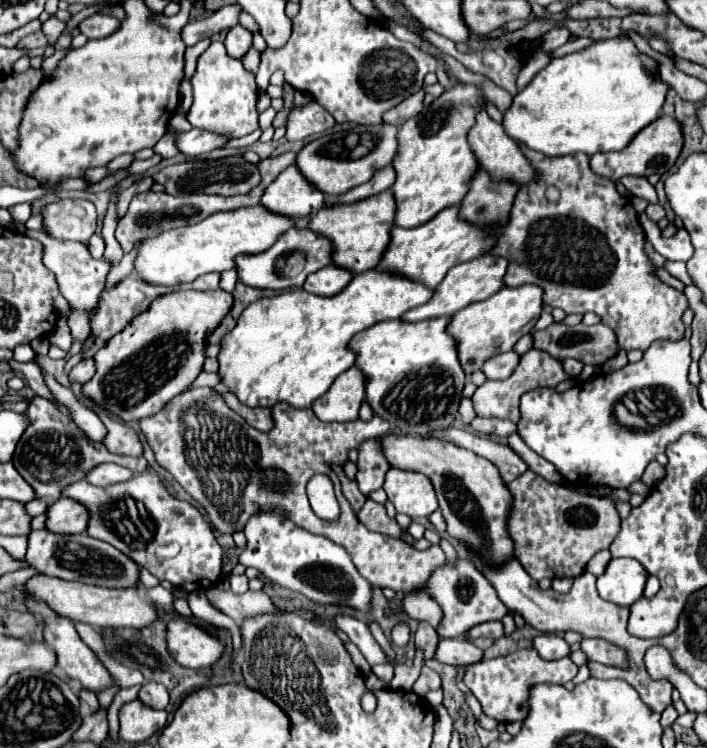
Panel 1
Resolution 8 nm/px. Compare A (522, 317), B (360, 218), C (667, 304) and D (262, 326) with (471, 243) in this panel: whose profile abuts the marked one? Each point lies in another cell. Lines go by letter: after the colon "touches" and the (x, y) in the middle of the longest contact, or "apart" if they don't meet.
A: apart
B: touches (384, 249)
C: touches (493, 244)
D: touches (404, 278)

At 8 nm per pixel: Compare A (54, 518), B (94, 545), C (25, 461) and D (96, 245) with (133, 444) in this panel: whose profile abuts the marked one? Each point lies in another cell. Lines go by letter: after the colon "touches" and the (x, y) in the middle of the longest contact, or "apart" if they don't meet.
A: apart
B: apart
C: touches (119, 454)
D: apart

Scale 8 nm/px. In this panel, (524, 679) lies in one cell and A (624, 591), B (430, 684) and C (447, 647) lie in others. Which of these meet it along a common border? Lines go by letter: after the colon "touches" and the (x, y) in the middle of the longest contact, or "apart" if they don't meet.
A: apart
B: apart
C: touches (474, 663)

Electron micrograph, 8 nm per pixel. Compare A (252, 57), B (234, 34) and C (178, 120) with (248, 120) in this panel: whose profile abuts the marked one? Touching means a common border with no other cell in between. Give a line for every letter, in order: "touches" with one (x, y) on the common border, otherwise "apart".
A: touches (246, 68)
B: touches (227, 52)
C: touches (188, 120)

